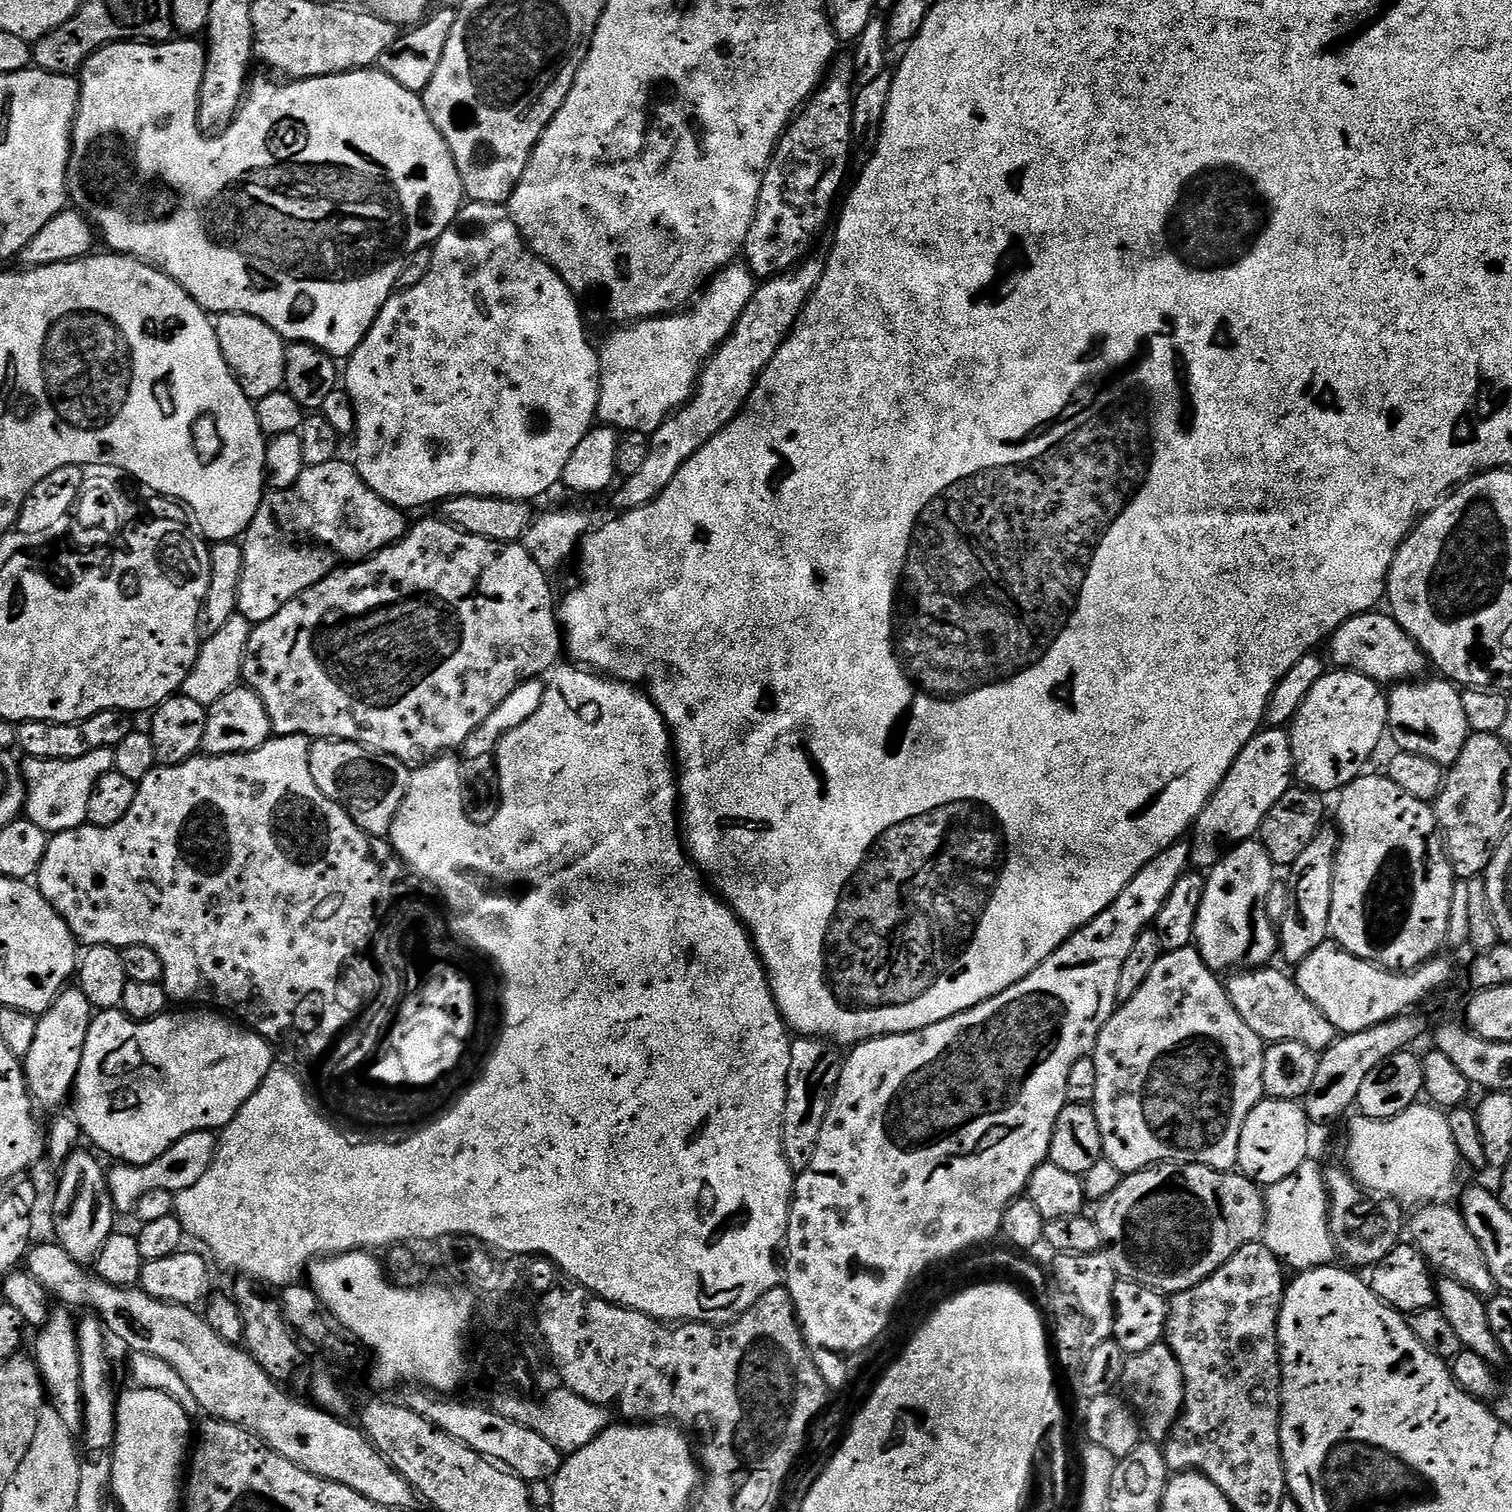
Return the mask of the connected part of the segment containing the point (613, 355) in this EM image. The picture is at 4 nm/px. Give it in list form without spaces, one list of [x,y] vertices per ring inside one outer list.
[[[733,262],[720,269],[707,281],[706,287],[695,297],[689,310],[679,314],[653,316],[651,320],[638,320],[625,323],[617,332],[612,332],[599,345],[600,354],[600,397],[596,419],[601,425],[615,428],[621,433],[654,433],[658,426],[672,413],[677,412],[696,391],[696,382],[700,379],[700,370],[708,363],[708,357],[715,354],[725,338],[736,329],[742,310],[756,293],[758,281],[751,270],[743,263]]]

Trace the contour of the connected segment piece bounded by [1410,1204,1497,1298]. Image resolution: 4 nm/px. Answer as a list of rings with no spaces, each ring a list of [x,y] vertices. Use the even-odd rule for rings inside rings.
[[[1426,1204],[1413,1212],[1416,1213],[1410,1216],[1410,1240],[1428,1259],[1429,1265],[1447,1279],[1462,1282],[1462,1286],[1474,1290],[1479,1296],[1491,1297],[1497,1291],[1494,1274],[1490,1274],[1486,1254],[1482,1254],[1478,1238],[1470,1234],[1470,1226],[1466,1226],[1466,1218],[1460,1213],[1459,1207],[1452,1204]]]

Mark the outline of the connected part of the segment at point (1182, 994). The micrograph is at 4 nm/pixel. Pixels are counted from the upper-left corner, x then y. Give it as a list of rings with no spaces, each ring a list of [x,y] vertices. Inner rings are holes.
[[[1195,947],[1165,952],[1158,958],[1154,970],[1150,970],[1138,994],[1134,994],[1130,1002],[1120,1004],[1106,1022],[1106,1026],[1102,1026],[1102,1034],[1098,1034],[1096,1048],[1091,1054],[1094,1067],[1098,1069],[1098,1090],[1094,1090],[1090,1107],[1098,1118],[1098,1130],[1102,1130],[1104,1159],[1114,1162],[1114,1166],[1118,1166],[1118,1170],[1125,1174],[1141,1172],[1144,1168],[1169,1162],[1209,1164],[1219,1172],[1233,1171],[1237,1167],[1238,1138],[1242,1134],[1242,1122],[1246,1122],[1246,1114],[1254,1110],[1256,1103],[1265,1099],[1262,1086],[1262,1058],[1265,1047],[1265,1041],[1258,1034],[1254,1034],[1250,1026],[1246,1026],[1242,1014],[1238,1014],[1238,1010],[1232,1005],[1225,981],[1200,957]]]

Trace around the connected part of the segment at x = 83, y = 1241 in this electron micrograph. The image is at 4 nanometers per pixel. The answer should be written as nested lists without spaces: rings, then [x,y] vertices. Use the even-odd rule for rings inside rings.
[[[77,1150],[63,1161],[56,1201],[52,1204],[52,1220],[56,1223],[55,1243],[61,1244],[66,1254],[70,1254],[70,1258],[79,1264],[92,1266],[102,1246],[106,1246],[106,1238],[110,1238],[117,1227],[118,1211],[112,1200],[105,1166],[91,1156],[91,1151],[88,1152]]]

